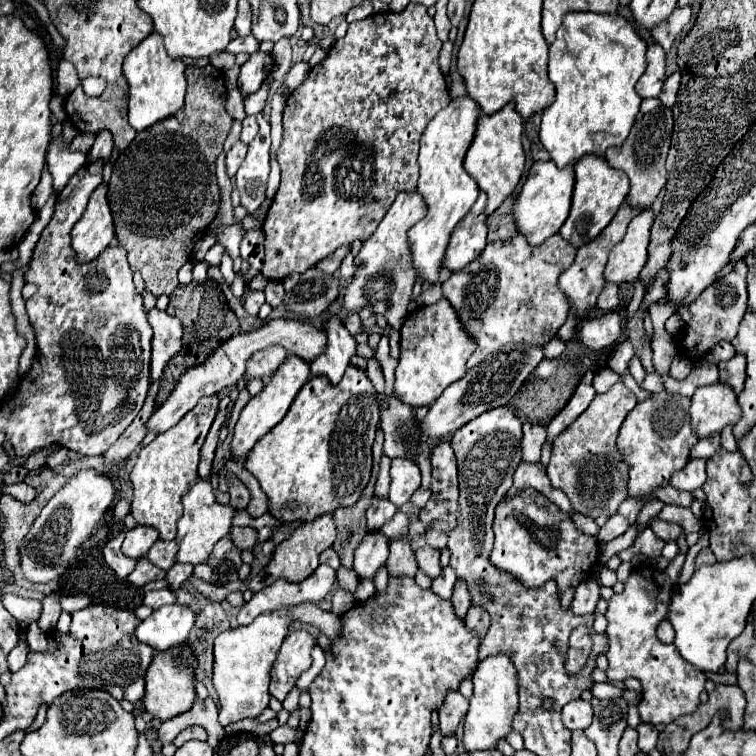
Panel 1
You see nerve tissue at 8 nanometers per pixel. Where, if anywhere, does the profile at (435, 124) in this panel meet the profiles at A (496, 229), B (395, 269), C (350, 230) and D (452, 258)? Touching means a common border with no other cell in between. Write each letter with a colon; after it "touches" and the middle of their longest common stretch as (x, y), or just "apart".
A: apart
B: touches (412, 227)
C: touches (420, 139)
D: touches (454, 227)

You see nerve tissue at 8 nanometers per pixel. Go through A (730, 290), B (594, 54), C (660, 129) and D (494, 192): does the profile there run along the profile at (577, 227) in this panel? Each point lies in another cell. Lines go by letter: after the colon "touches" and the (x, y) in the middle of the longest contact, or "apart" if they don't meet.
A: apart
B: touches (587, 154)
C: touches (622, 170)
D: apart

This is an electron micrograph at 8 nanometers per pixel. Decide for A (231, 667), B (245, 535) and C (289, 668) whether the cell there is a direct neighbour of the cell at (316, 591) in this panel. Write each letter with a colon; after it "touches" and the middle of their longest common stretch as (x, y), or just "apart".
A: touches (277, 608)
B: apart
C: apart

